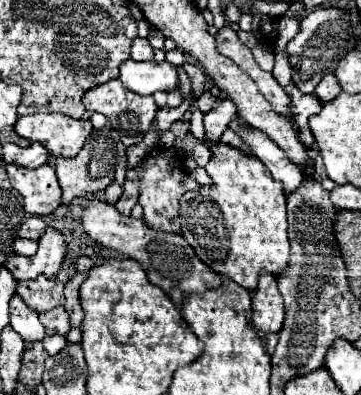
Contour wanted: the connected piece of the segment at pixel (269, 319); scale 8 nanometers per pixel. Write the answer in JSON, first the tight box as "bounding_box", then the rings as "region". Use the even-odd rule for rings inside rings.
{"bounding_box":[253,272,285,332],"region":[[[263,272],[259,276],[259,288],[253,292],[253,326],[261,332],[279,332],[283,318],[285,310],[277,280],[275,276]]]}

